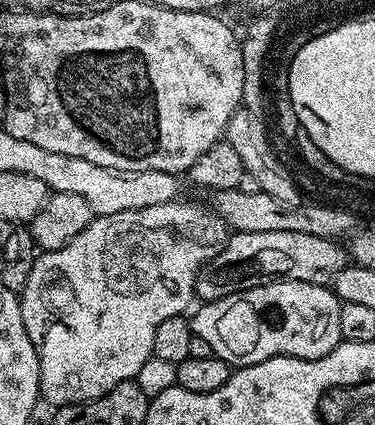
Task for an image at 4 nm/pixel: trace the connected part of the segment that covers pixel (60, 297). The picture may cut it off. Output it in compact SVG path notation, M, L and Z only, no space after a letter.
M175 199L168 203L160 203L156 207L140 207L136 211L120 211L119 213L103 213L95 216L90 225L76 235L64 247L59 249L47 249L39 252L34 259L32 271L28 271L28 279L20 291L22 302L22 318L24 319L24 331L28 331L28 339L38 349L38 362L40 363L40 397L50 407L59 405L71 405L81 401L95 401L100 395L112 391L125 381L135 380L144 367L144 363L154 351L154 336L156 327L164 323L164 319L181 317L191 308L190 300L195 300L194 283L202 270L203 265L215 257L226 246L228 226L213 210L207 211L196 205L181 205L181 200Z

